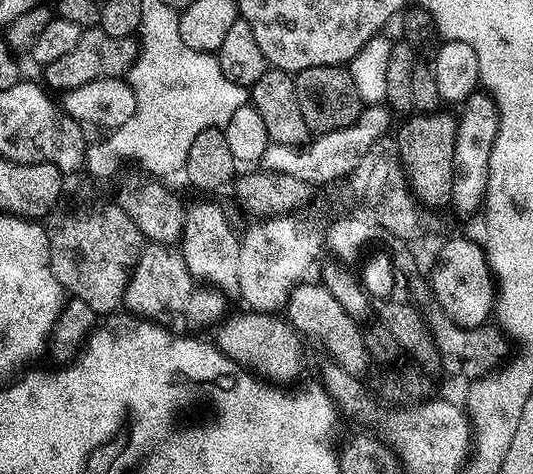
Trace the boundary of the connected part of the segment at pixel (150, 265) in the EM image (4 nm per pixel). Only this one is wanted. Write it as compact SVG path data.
M148 243L139 256L137 266L131 271L122 307L135 315L132 317L147 322L167 322L170 316L178 317L185 310L185 302L189 302L191 291L193 281L182 251L169 244Z

